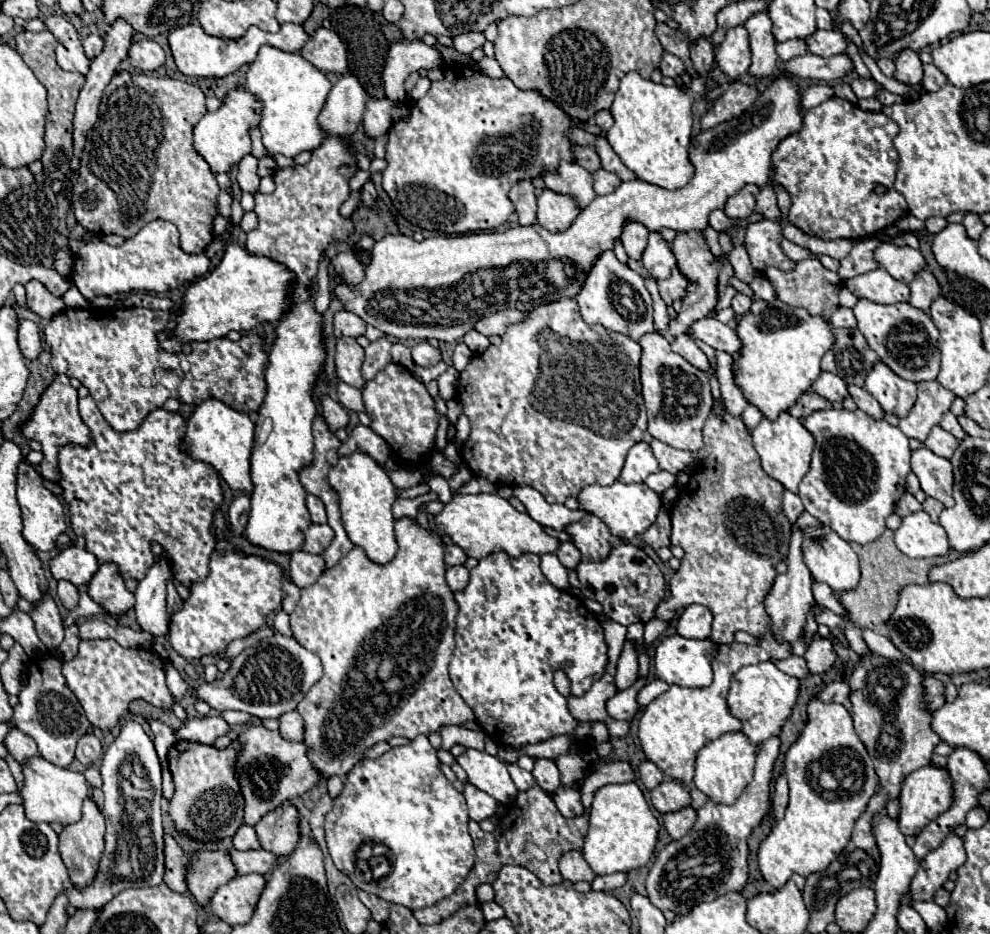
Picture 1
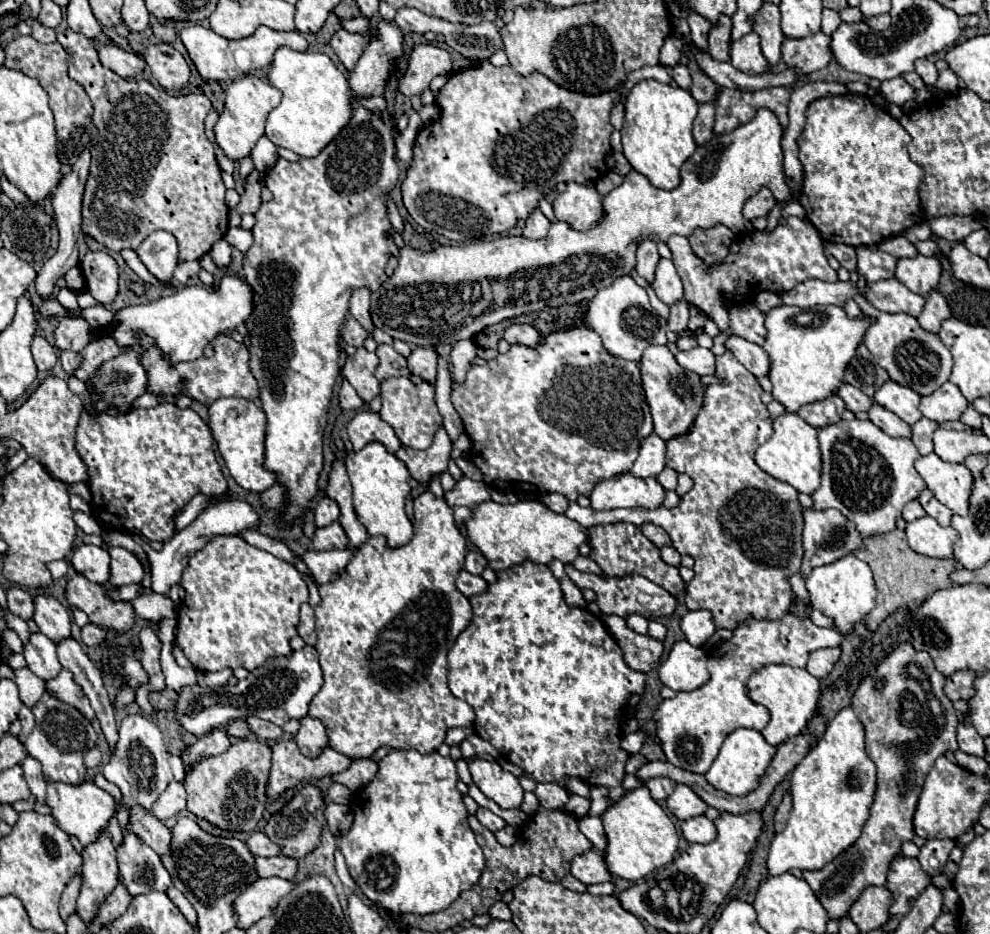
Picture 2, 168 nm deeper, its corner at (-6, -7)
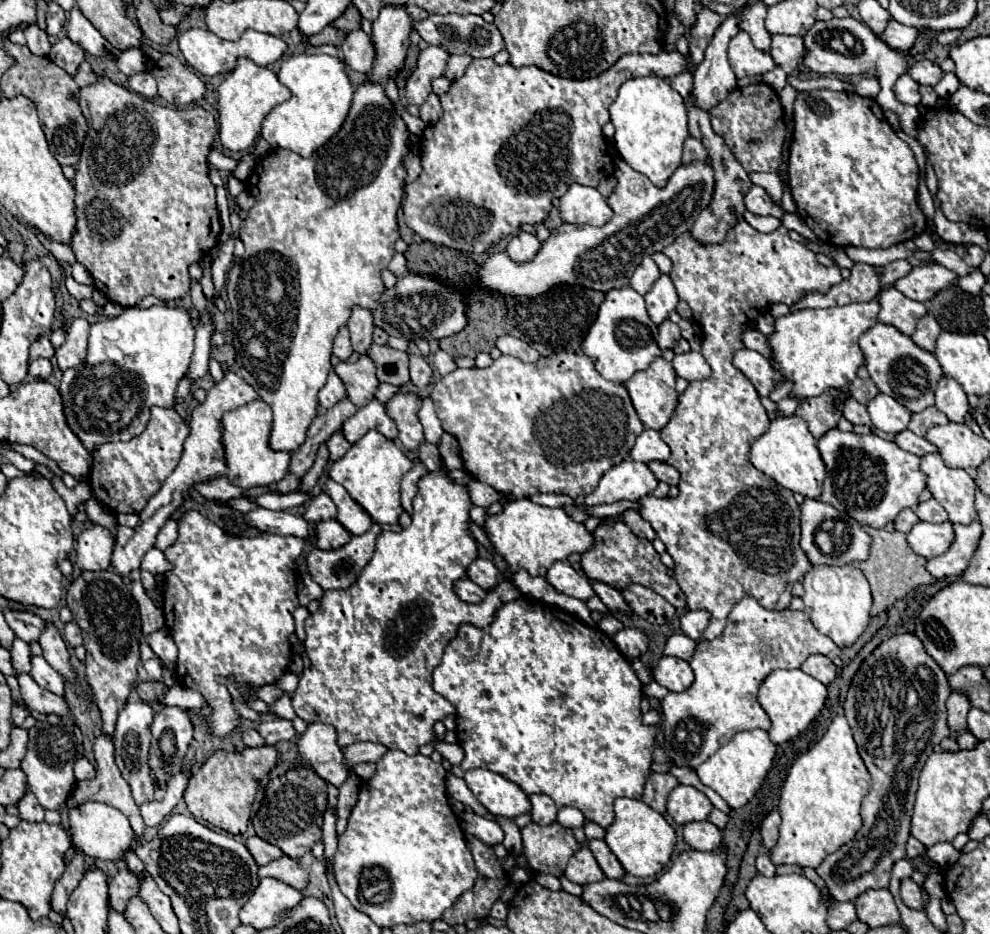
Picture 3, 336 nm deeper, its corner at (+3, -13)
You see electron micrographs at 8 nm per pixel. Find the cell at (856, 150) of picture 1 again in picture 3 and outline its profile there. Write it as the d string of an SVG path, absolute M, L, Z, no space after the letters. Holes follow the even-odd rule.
M820 89L820 91L802 91L796 97L794 103L794 141L790 147L790 165L788 165L788 185L792 191L792 197L796 201L798 207L798 215L802 217L802 221L816 233L816 237L822 243L834 245L834 247L892 247L898 243L904 243L908 239L918 237L920 233L926 231L926 217L922 215L918 203L916 203L916 187L918 187L918 165L914 159L912 149L908 147L908 143L904 143L894 129L890 127L890 123L884 117L882 107L874 101L874 99L864 99L856 93L846 93L846 91L828 91L828 89Z

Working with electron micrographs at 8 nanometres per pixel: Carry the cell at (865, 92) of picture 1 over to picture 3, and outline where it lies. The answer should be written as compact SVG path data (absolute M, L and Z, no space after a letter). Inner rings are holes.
M902 75L896 85L894 85L894 95L900 103L906 105L918 105L920 103L920 93L918 93L918 83L910 75Z

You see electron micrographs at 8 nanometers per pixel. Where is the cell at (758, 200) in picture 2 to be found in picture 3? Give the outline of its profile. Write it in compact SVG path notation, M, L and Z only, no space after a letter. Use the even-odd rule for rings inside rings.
M756 185L750 187L748 195L744 197L744 205L754 215L772 215L772 217L782 217L784 215L784 209L782 207L776 207L770 201L768 193L762 187L756 187Z

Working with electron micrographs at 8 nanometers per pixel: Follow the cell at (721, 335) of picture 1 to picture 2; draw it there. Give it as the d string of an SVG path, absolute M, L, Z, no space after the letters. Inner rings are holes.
M731 335L727 337L727 343L725 347L737 357L737 361L747 369L751 371L755 377L765 377L769 373L769 355L755 343L743 339L743 337L737 337L737 335Z

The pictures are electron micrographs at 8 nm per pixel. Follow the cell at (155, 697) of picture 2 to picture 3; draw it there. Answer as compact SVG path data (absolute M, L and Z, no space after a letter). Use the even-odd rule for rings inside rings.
M142 681L138 687L136 687L136 693L138 697L144 701L144 703L156 703L156 701L162 701L164 695L166 695L166 685L162 681Z

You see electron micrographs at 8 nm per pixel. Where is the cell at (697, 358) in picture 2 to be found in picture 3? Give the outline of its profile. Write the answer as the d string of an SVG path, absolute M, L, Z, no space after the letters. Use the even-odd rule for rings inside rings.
M688 351L688 353L676 355L672 359L672 367L676 369L676 375L682 377L682 379L686 379L686 381L706 379L712 373L712 369L704 361L704 357L700 353L696 353L696 351Z

